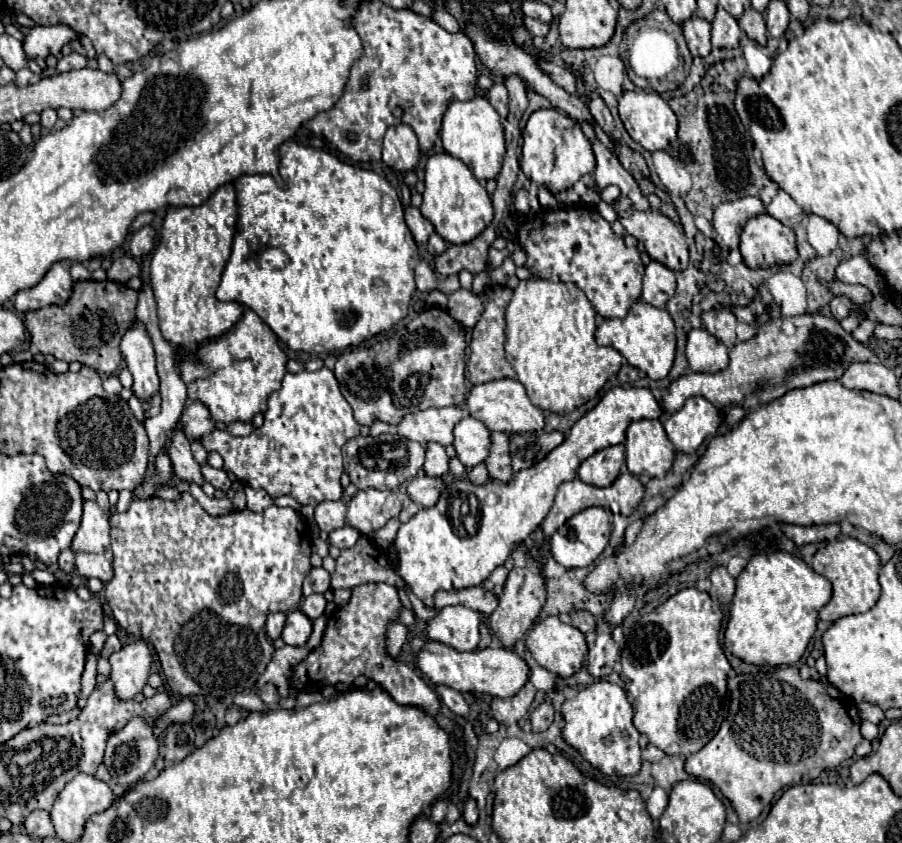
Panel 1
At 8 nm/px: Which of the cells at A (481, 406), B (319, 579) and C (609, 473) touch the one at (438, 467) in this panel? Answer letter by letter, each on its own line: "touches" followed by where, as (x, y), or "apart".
A: apart
B: apart
C: apart

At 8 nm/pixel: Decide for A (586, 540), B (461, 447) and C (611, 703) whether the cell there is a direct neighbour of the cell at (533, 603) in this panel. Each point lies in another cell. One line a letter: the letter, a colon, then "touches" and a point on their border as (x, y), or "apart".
A: touches (548, 549)
B: apart
C: apart

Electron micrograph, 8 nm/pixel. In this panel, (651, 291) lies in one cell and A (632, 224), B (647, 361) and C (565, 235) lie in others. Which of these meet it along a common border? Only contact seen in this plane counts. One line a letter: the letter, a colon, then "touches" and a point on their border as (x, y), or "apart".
A: touches (664, 265)
B: touches (651, 304)
C: touches (641, 282)

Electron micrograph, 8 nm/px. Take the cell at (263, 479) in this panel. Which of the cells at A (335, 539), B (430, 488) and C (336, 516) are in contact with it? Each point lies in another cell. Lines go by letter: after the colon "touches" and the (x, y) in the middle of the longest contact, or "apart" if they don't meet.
A: apart
B: apart
C: touches (329, 500)

